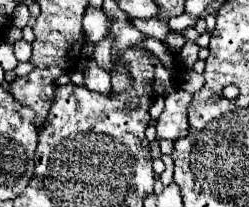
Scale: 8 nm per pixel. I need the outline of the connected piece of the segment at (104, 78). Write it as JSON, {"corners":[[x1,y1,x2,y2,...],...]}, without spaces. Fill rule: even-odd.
{"corners":[[90,60,88,70,84,74,84,86,92,92,100,92,104,96,108,96,112,92,112,84,110,84,110,72,104,72,100,66,96,66,94,60]]}

